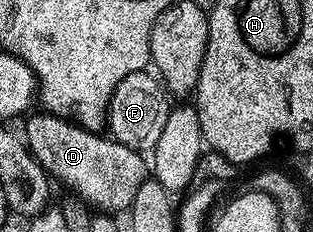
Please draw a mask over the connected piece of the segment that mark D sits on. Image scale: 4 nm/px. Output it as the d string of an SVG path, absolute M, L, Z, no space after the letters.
M31 113L21 130L31 156L56 184L64 183L70 194L99 213L120 213L130 208L137 189L149 178L149 163L140 152L115 138L96 133L59 115Z

